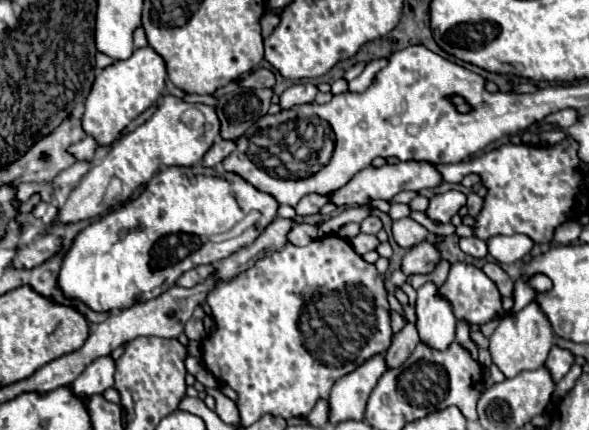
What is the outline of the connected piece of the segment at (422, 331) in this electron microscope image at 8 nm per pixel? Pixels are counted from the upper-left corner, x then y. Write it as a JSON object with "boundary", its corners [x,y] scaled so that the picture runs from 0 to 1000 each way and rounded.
{"boundary":[[[733,656],[710,670],[706,767],[713,795],[737,814],[757,814],[774,786],[774,740],[767,716],[744,688],[744,670]]]}

